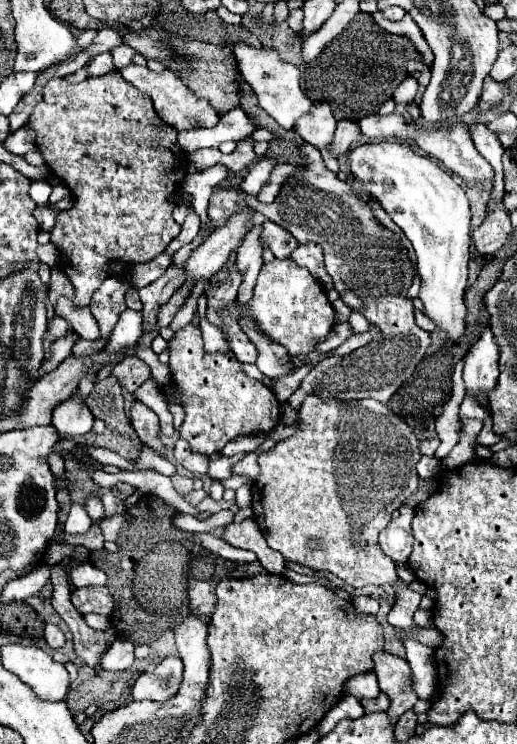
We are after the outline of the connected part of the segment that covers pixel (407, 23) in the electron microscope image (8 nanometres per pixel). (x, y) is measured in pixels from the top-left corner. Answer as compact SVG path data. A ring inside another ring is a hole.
M406 13L406 17L404 17L400 23L396 23L396 33L398 33L398 35L406 35L406 37L414 43L414 47L416 47L418 53L422 55L422 63L424 63L426 67L432 65L434 55L432 55L432 51L430 51L426 39L424 39L420 27L418 27L416 21L410 17L410 13Z

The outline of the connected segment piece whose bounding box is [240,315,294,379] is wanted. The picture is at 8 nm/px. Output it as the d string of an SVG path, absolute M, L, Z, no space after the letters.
M242 315L240 317L240 327L242 331L248 335L248 339L252 343L256 343L258 347L258 361L256 361L256 367L270 379L276 379L276 377L284 377L284 375L290 375L294 373L294 369L288 365L288 359L284 357L286 351L284 347L280 345L274 345L272 341L268 341L260 331L258 327L246 317Z

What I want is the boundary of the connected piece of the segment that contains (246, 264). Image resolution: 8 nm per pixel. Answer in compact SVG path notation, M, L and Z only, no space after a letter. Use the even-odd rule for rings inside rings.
M254 225L236 251L236 263L244 275L244 281L238 289L240 303L246 303L252 297L252 289L254 289L254 283L256 283L260 267L262 267L264 249L266 249L266 245L262 243L262 225Z

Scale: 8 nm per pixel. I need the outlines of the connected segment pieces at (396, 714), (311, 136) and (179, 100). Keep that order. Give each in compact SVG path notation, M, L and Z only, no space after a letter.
M386 651L376 653L372 659L374 659L374 673L378 677L380 689L392 701L386 715L390 723L396 725L396 719L400 719L404 711L410 711L418 701L418 697L410 689L410 665L404 659L394 657Z
M314 101L312 107L308 109L308 115L300 117L296 123L294 123L294 131L310 145L314 145L322 157L324 157L324 163L334 171L338 173L340 171L340 163L338 163L338 157L334 157L330 153L330 143L332 143L332 135L336 131L336 119L334 119L334 113L332 113L332 105L328 101Z
M130 63L128 67L120 69L122 77L126 81L130 81L134 87L138 87L140 91L144 91L146 95L150 95L150 99L154 101L154 109L160 115L160 119L164 123L168 123L174 129L194 129L194 127L214 127L220 119L216 115L216 111L210 107L210 103L206 99L196 97L182 81L178 75L174 75L170 69L166 69L164 73L152 73L148 67L140 67L136 63Z

